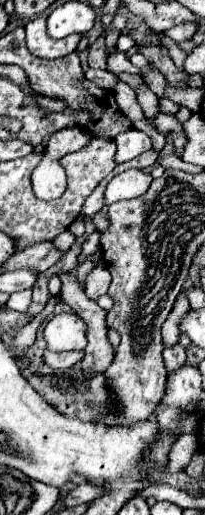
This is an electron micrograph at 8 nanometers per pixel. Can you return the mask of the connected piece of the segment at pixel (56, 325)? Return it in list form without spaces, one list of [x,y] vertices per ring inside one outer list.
[[[58,313],[44,325],[44,341],[50,351],[72,351],[86,347],[86,323],[76,313]]]

